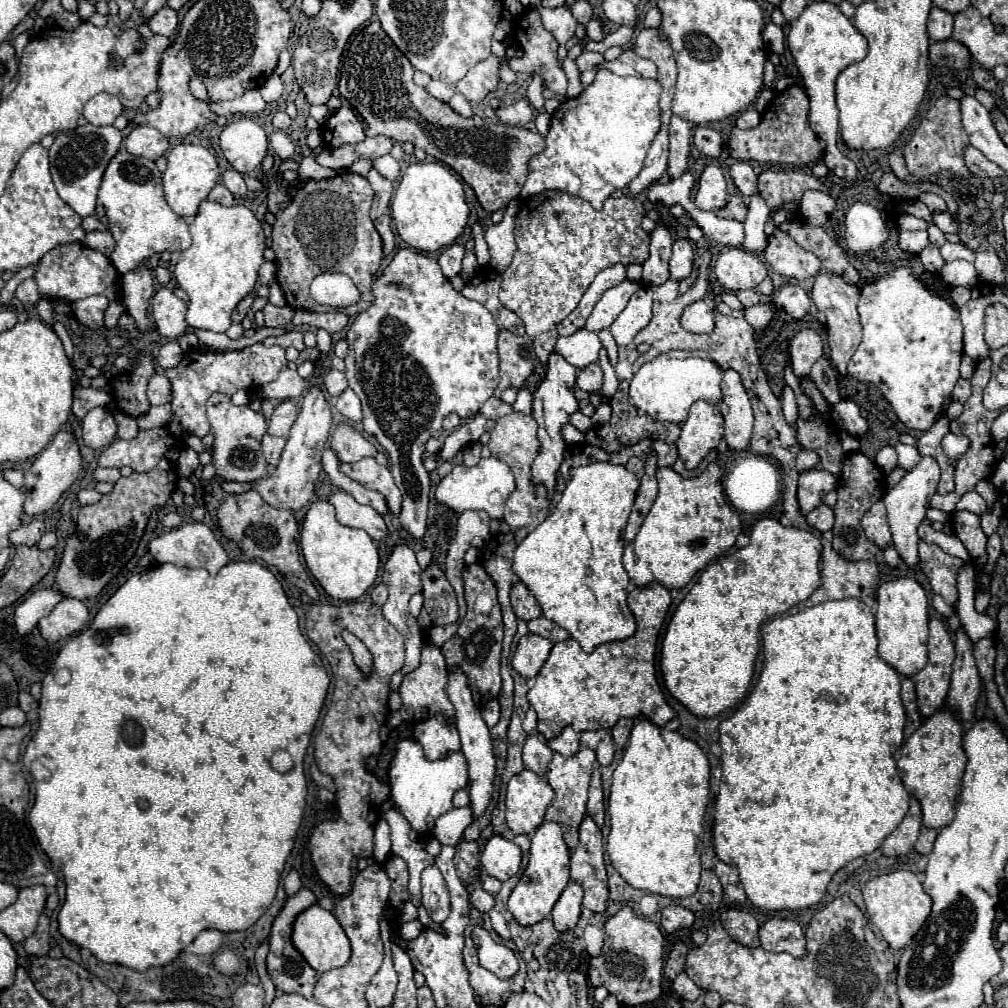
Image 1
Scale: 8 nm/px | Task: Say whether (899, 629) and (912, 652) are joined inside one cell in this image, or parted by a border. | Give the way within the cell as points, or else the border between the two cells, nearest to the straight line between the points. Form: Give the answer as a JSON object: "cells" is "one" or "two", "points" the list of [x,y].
{"cells":"one","points":[[898,643]]}

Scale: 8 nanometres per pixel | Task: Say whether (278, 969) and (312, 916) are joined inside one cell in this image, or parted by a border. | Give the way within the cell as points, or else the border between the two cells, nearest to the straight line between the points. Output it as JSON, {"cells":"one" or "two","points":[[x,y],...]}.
{"cells":"two","points":[[317,903],[307,907],[307,909],[301,911],[295,917],[291,933],[293,947],[301,953],[305,961],[312,968]]}

